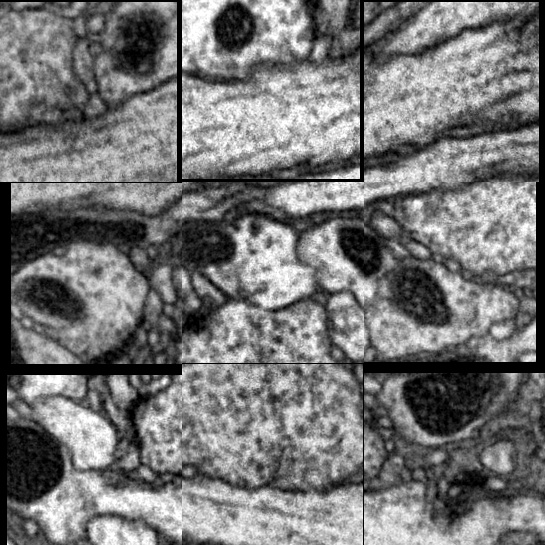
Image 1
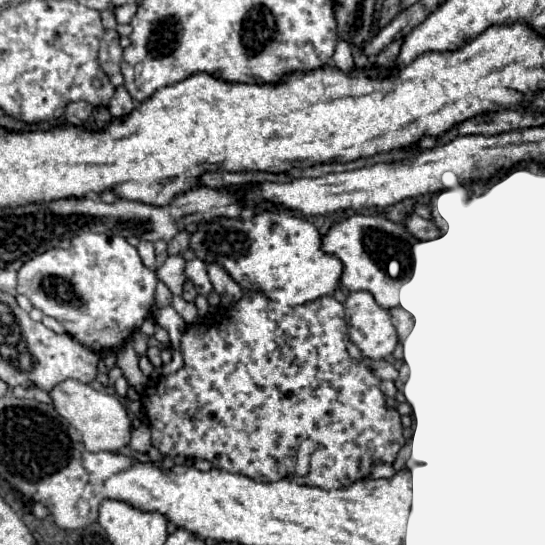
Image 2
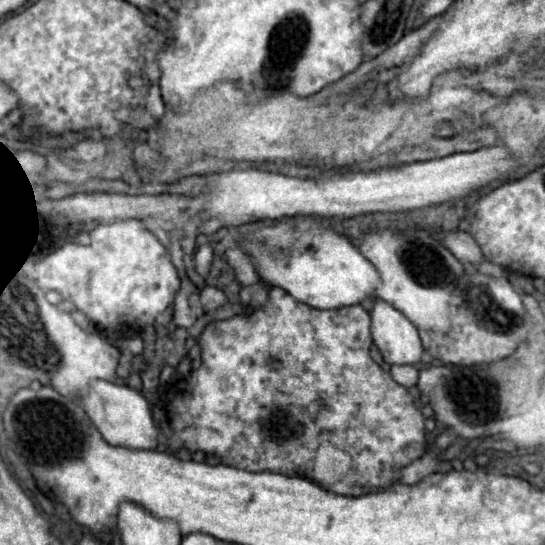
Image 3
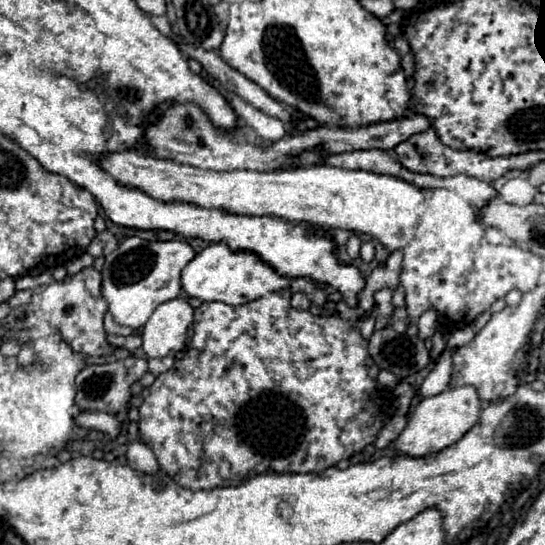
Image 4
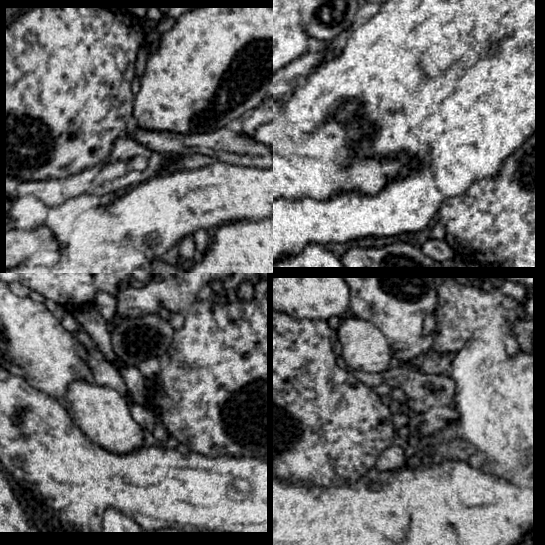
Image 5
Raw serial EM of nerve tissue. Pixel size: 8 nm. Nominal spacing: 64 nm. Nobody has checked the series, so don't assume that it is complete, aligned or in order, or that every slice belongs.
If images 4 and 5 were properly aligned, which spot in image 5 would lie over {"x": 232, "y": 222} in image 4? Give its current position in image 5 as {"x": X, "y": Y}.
{"x": 299, "y": 214}

